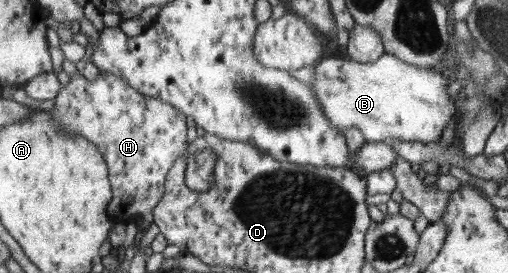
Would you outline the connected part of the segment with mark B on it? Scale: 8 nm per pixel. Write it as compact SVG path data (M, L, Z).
M384 53L371 63L361 63L340 57L328 57L314 65L314 81L312 89L318 96L318 104L322 104L322 112L330 120L337 132L345 133L348 128L358 128L365 142L390 143L390 140L402 142L422 142L422 144L440 141L448 124L458 120L460 109L456 100L448 97L448 83L452 78L445 78L442 72L432 68L415 67L396 56Z

